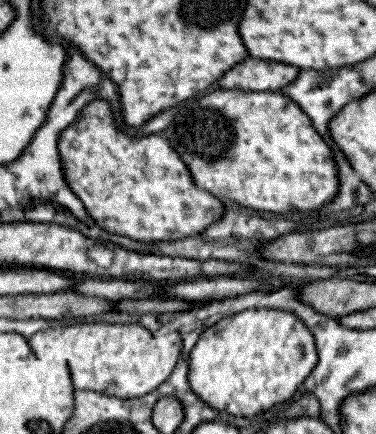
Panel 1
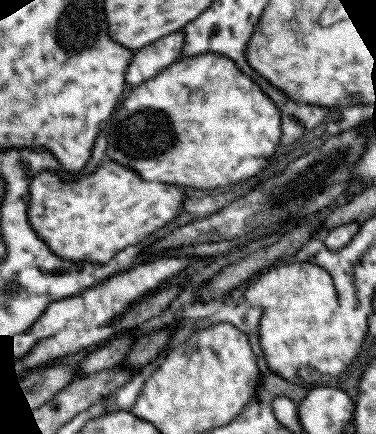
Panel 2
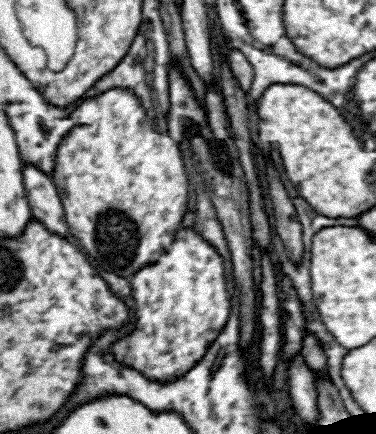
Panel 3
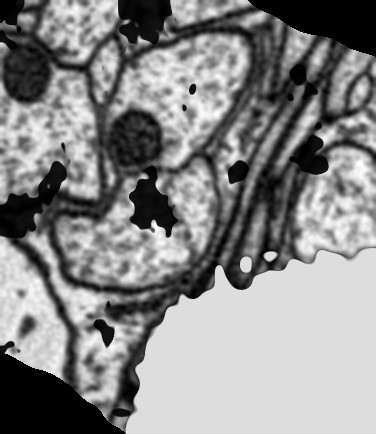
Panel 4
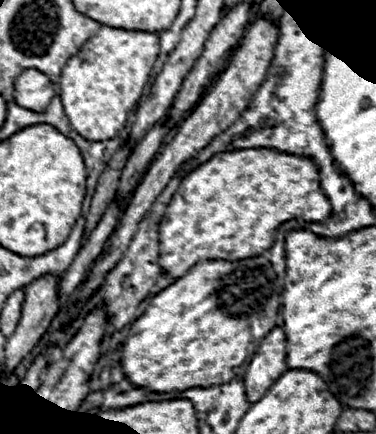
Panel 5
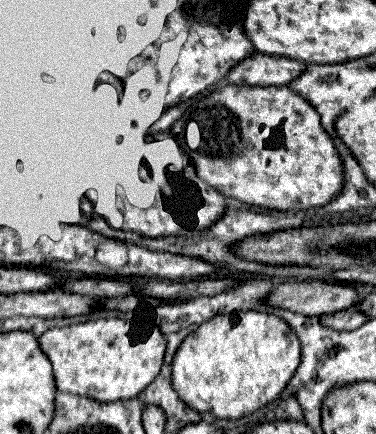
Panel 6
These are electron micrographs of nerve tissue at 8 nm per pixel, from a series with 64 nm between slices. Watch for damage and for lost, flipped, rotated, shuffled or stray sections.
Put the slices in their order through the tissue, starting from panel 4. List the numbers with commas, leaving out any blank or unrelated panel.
4, 5, 1, 6, 2, 3

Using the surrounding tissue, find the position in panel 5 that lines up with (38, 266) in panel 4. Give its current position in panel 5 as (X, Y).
(337, 179)

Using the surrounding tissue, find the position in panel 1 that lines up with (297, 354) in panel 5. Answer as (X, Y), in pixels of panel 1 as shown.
(239, 57)

